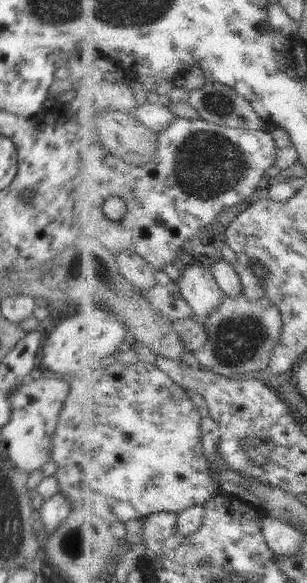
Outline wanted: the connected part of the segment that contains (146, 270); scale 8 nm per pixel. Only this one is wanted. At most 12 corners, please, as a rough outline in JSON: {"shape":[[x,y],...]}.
{"shape":[[137,251],[116,253],[120,273],[140,289],[157,283],[157,269]]}

